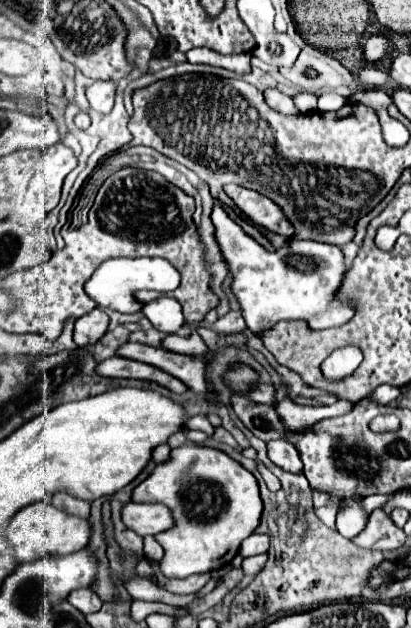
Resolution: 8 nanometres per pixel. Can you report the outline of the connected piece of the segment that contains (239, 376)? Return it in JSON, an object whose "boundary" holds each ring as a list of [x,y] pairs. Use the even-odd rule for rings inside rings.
{"boundary":[[[240,363],[234,364],[230,372],[226,372],[226,380],[234,390],[248,390],[250,384],[256,382],[256,378],[258,374],[252,368]]]}

